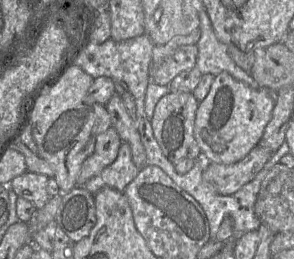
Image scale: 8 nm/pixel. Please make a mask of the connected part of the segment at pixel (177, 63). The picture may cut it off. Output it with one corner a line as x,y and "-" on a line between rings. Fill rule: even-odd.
190,44
178,48
172,55
165,58
160,65
151,63
149,83
154,82
161,86
169,86
178,74
196,67
197,56
197,45

